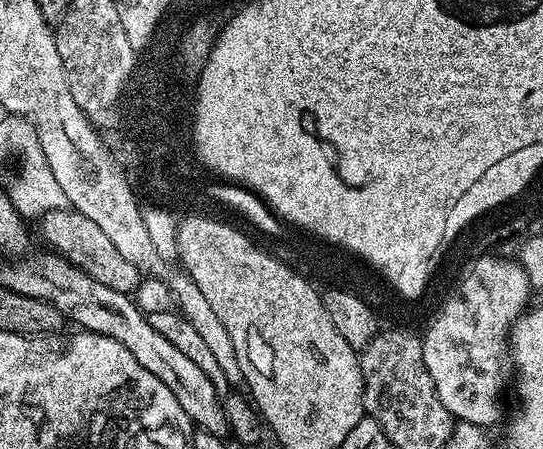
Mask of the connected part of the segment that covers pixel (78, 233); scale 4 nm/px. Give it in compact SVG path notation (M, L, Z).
M69 206L59 208L54 212L47 212L39 221L38 227L44 235L44 240L49 244L55 255L68 260L76 268L81 268L86 275L102 282L102 286L110 286L119 292L129 294L135 293L136 287L140 285L141 273L118 254L114 248L114 242L102 234L102 230L90 218L86 218L81 212Z

